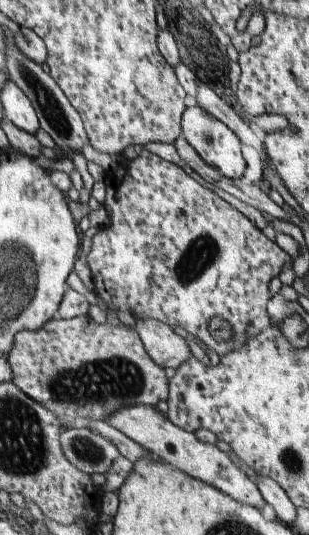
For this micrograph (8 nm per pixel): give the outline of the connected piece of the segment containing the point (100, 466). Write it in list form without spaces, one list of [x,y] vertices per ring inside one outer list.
[[[86,428],[64,431],[61,446],[68,462],[90,476],[106,474],[111,464],[121,457],[114,443]]]

